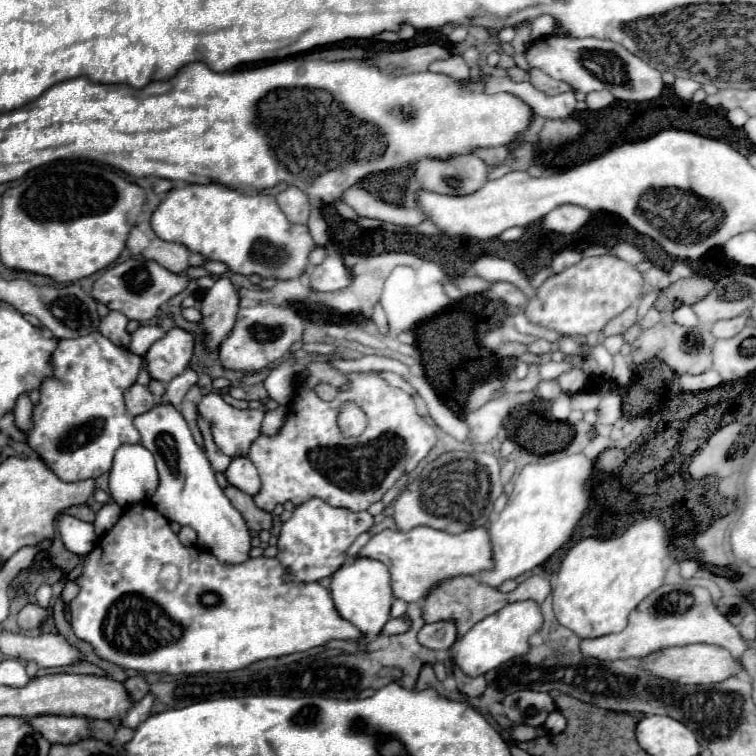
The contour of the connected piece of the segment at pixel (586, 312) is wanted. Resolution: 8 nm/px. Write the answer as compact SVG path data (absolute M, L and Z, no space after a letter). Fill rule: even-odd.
M607 254L583 258L561 274L549 276L535 290L535 296L529 298L525 306L525 316L529 322L565 336L585 336L589 332L599 332L611 318L637 302L641 282L641 274L633 268L633 264L625 260L611 258Z

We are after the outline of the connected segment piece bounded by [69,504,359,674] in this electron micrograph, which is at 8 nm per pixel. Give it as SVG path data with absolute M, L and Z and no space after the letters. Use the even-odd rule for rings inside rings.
M135 504L131 508L127 508L121 516L121 520L107 532L101 536L101 540L97 542L97 546L87 554L85 562L83 562L83 572L81 576L75 580L79 584L79 594L71 600L69 610L71 610L71 626L73 632L79 640L85 640L93 646L93 652L107 660L113 662L121 668L127 670L135 670L139 674L197 674L197 672L231 672L231 670L241 670L247 668L249 664L257 662L257 660L265 660L265 658L279 658L285 654L293 654L293 652L303 652L315 646L323 646L325 642L337 638L337 640L357 640L359 638L359 630L349 624L347 620L343 620L331 600L331 594L319 584L319 582L297 582L297 580L287 580L287 570L283 568L283 564L277 558L249 558L243 564L237 566L223 566L221 562L217 562L217 558L213 554L209 554L203 548L195 548L195 546L183 546L177 538L177 534L171 530L169 520L165 516L161 516L151 504ZM205 594L215 594L217 602L215 604L205 604Z

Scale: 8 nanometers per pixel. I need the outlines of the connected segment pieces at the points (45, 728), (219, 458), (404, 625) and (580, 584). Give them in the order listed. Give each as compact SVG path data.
M39 714L27 718L27 722L51 744L75 744L89 736L87 720L79 716Z
M199 418L197 422L199 422L199 428L201 428L201 432L203 432L203 440L205 440L205 454L207 454L209 462L211 462L213 470L215 470L215 472L225 472L225 470L229 468L229 464L231 464L231 458L229 458L229 456L225 456L225 454L215 446L215 442L213 442L213 438L211 438L209 424L207 424L205 420L201 420L201 418Z
M391 618L385 628L383 628L383 634L401 634L409 628L409 622L405 618Z
M645 518L627 528L625 534L611 540L585 538L577 542L561 562L557 574L557 586L553 588L553 612L557 622L573 630L579 638L607 636L611 632L621 632L627 626L627 616L637 608L637 604L647 598L655 588L663 584L667 570L669 548L665 542L665 528L657 518Z

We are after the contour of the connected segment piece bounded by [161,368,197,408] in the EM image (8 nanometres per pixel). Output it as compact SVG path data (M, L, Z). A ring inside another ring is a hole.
M187 368L183 374L175 376L175 378L167 384L167 392L165 392L165 396L161 398L161 404L171 404L171 406L177 408L177 406L181 404L183 396L187 394L187 390L189 390L195 382L197 382L197 374L195 374L191 368Z

